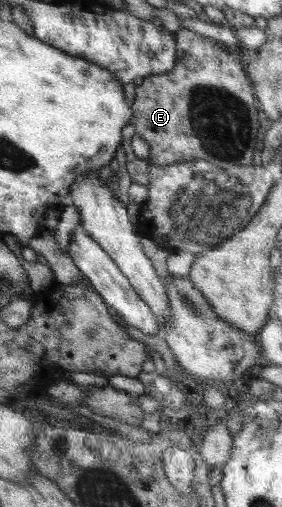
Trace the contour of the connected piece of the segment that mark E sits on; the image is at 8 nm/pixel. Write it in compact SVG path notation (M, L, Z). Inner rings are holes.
M182 28L182 31L178 31L178 33L174 36L176 42L175 46L177 58L173 68L170 71L166 71L166 73L154 74L143 78L141 85L135 89L134 102L131 104L133 108L134 121L132 121L132 125L126 126L122 133L122 146L126 152L126 167L128 167L128 173L130 177L132 177L132 181L134 181L134 183L140 183L140 185L144 186L148 186L148 168L150 168L150 166L167 167L170 165L190 162L194 160L205 160L210 164L217 162L223 166L228 166L230 164L242 167L251 166L253 155L258 142L258 109L256 109L256 105L254 105L255 97L253 94L253 89L251 88L251 80L244 70L244 58L236 52L230 51L223 42L206 37L205 35L200 35L199 33L194 33L188 28ZM134 135L138 135L138 137L144 140L150 148L150 155L148 155L148 159L146 159L146 161L138 159L138 157L136 157L133 153L132 137L134 137Z

